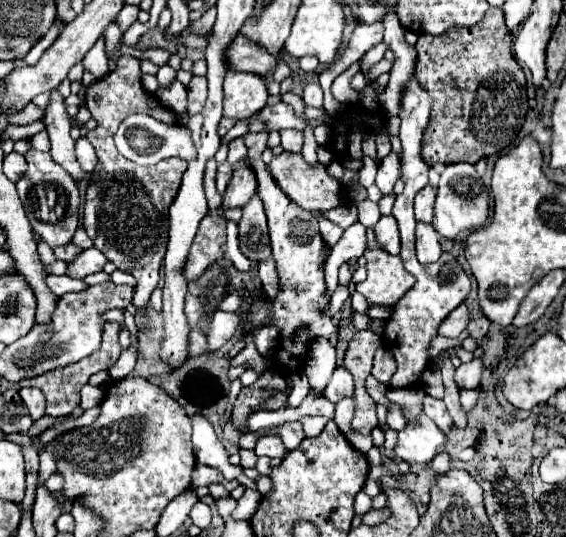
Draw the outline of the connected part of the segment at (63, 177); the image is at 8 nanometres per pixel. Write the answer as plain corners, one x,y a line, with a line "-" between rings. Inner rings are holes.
32,145
24,153
24,159
28,163
26,173
22,179
16,183
20,201
26,209
26,215
30,219
32,229
54,249
60,245
66,245
72,241
72,235
78,227
78,207
80,207
80,197
78,197
78,185
62,167
58,167
52,159
50,153
36,151

